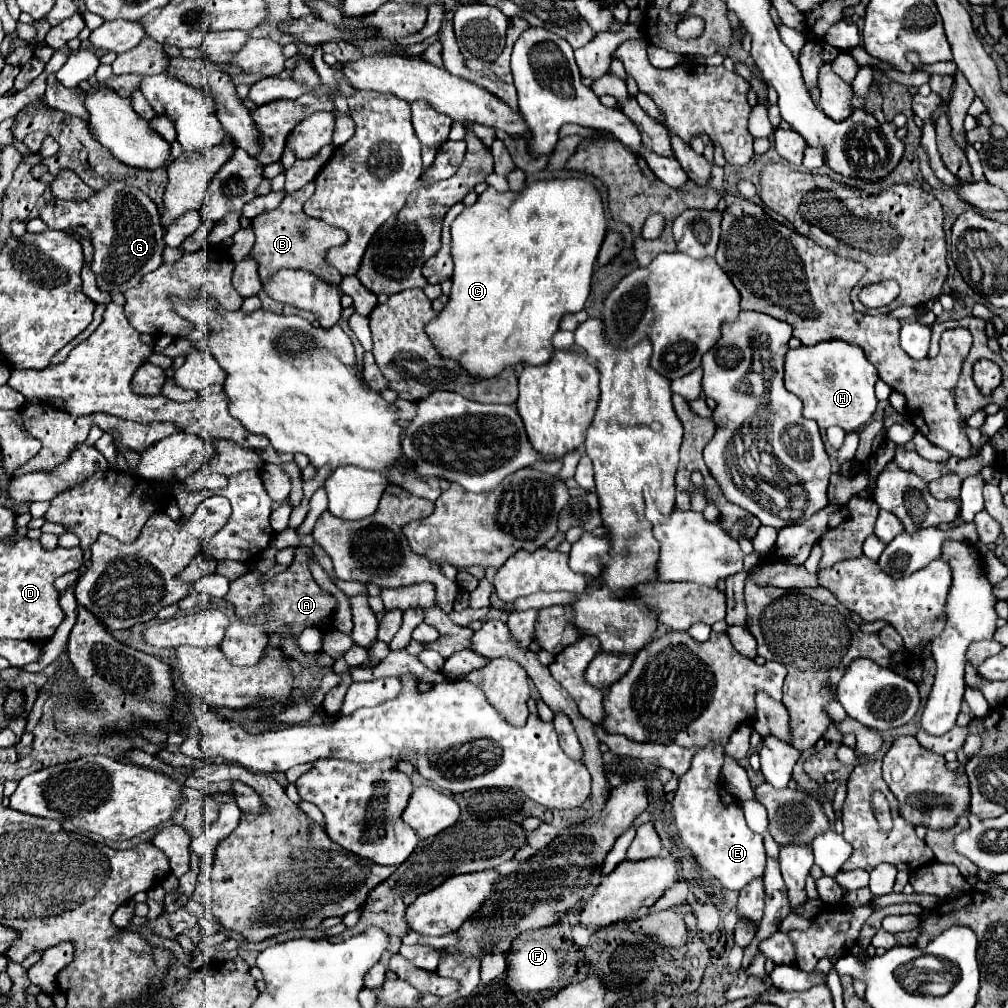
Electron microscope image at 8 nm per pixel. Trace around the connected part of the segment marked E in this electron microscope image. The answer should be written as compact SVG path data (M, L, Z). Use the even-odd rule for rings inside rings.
M706 745L694 755L690 771L678 777L680 785L672 799L672 815L682 843L692 851L696 863L726 889L740 891L748 881L764 877L766 851L762 835L750 831L740 803L722 787L722 753L720 745Z

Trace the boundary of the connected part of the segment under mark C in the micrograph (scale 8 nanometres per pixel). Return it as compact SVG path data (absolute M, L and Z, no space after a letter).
M554 179L554 181L534 181L526 185L524 191L514 193L506 191L500 193L492 187L488 187L482 195L478 195L478 201L472 207L464 207L464 211L458 215L458 219L452 223L452 257L454 257L454 275L452 275L452 291L448 295L446 307L428 323L424 329L428 339L432 339L432 347L444 355L444 359L460 361L460 367L468 371L468 375L480 375L482 379L490 379L500 375L506 367L514 367L518 363L526 365L544 365L552 359L554 347L552 347L552 337L558 331L558 323L564 313L570 311L582 311L584 303L590 293L590 281L592 281L592 271L594 263L600 251L600 245L606 237L606 219L604 219L604 207L598 191L586 183L584 179Z

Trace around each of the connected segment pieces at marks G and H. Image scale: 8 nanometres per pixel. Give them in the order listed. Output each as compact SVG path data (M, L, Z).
M112 181L84 201L50 199L40 209L40 219L48 229L88 229L94 245L94 261L90 269L102 291L124 293L126 289L136 287L146 273L158 269L162 263L162 251L166 245L162 241L164 227L160 225L158 207L138 187L126 185L124 181Z
M830 339L828 343L816 343L812 347L800 345L796 349L788 349L784 369L788 391L800 397L804 403L804 417L814 419L820 429L838 425L846 433L858 431L876 411L878 399L874 395L874 383L878 379L878 371L866 359L864 351L852 343L848 345L840 339Z

